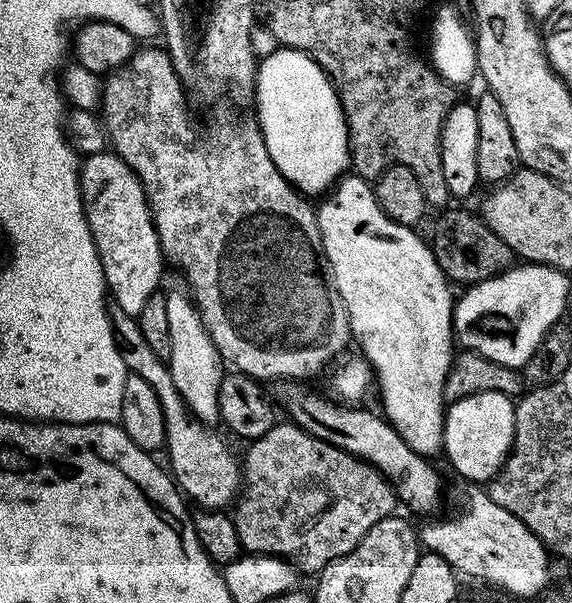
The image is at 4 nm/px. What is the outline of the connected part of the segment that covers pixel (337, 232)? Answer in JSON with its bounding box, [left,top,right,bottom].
[317,174,457,458]

